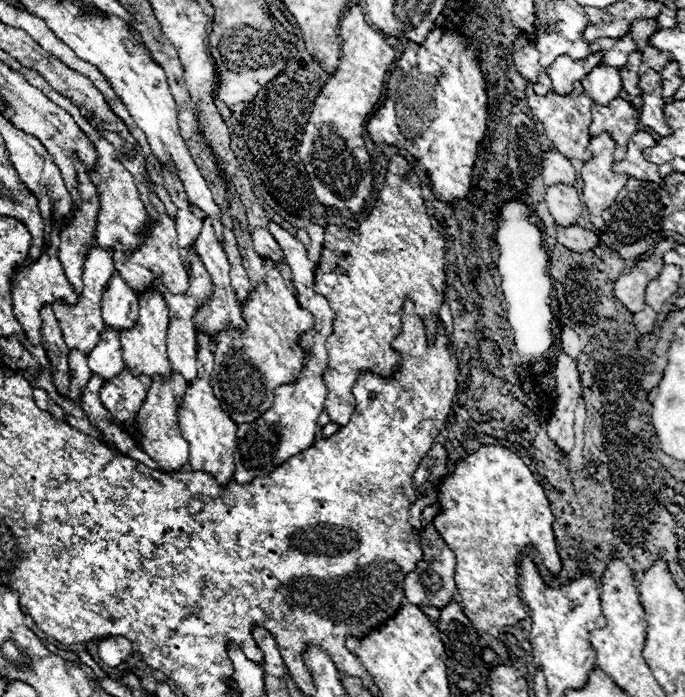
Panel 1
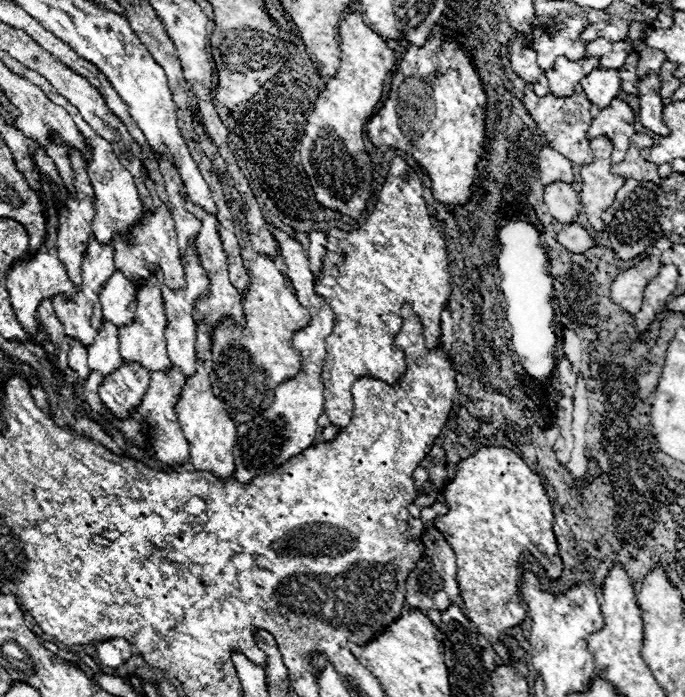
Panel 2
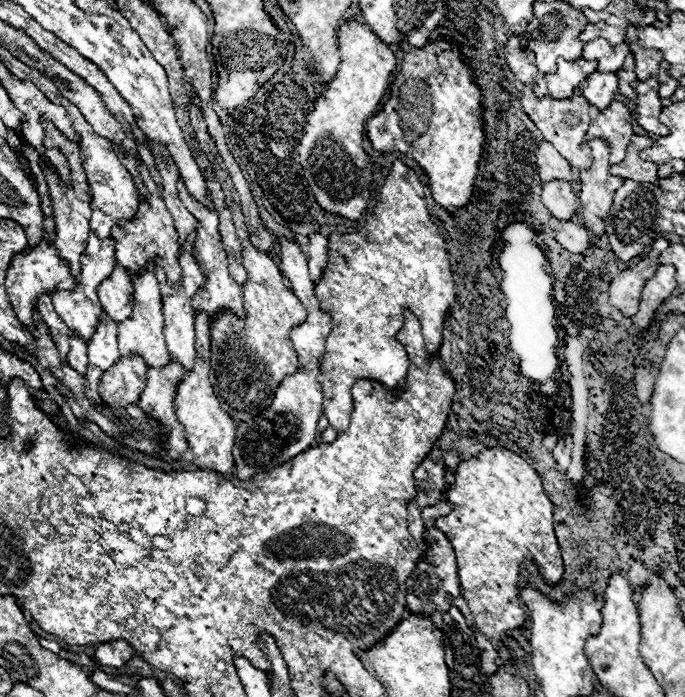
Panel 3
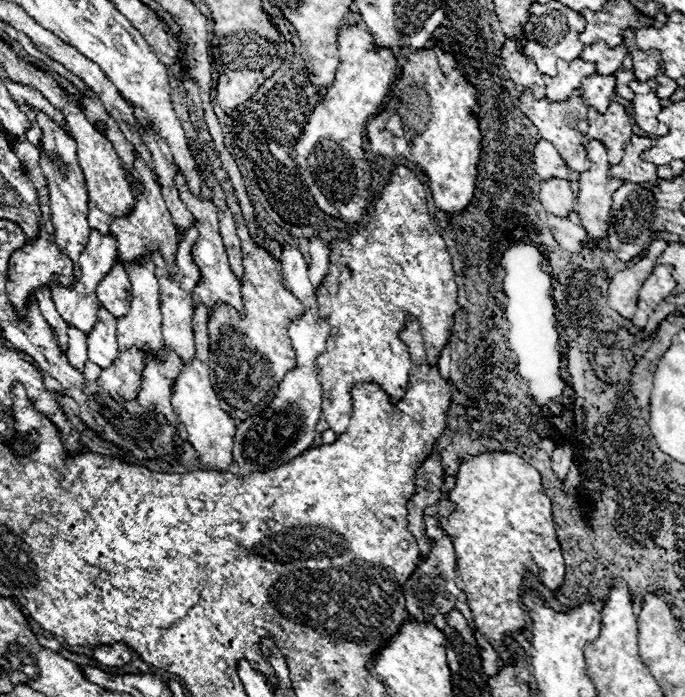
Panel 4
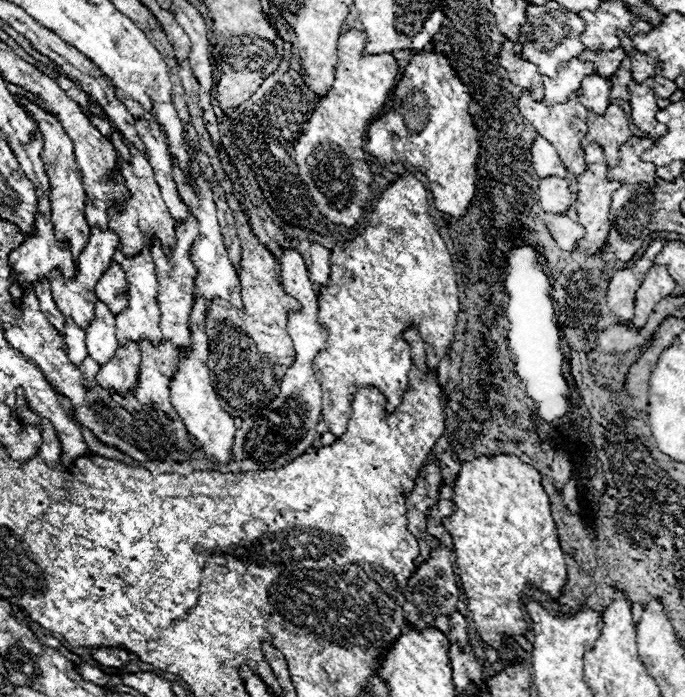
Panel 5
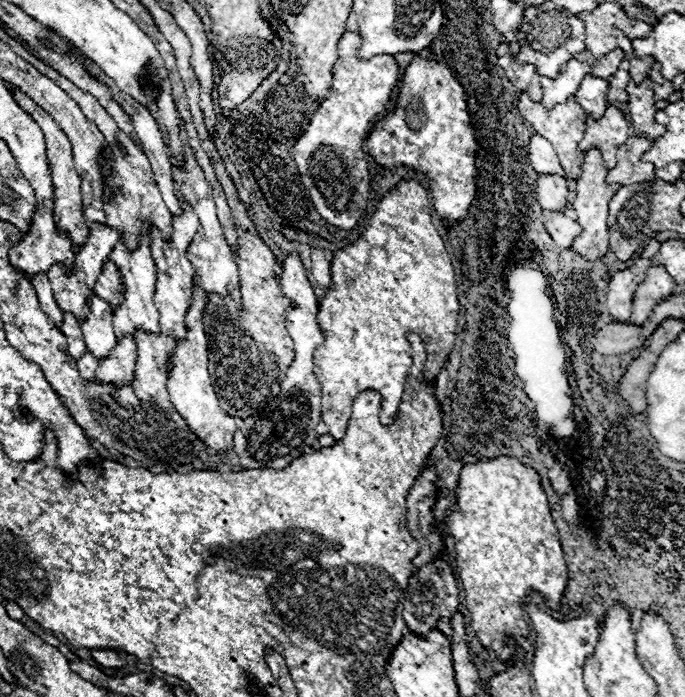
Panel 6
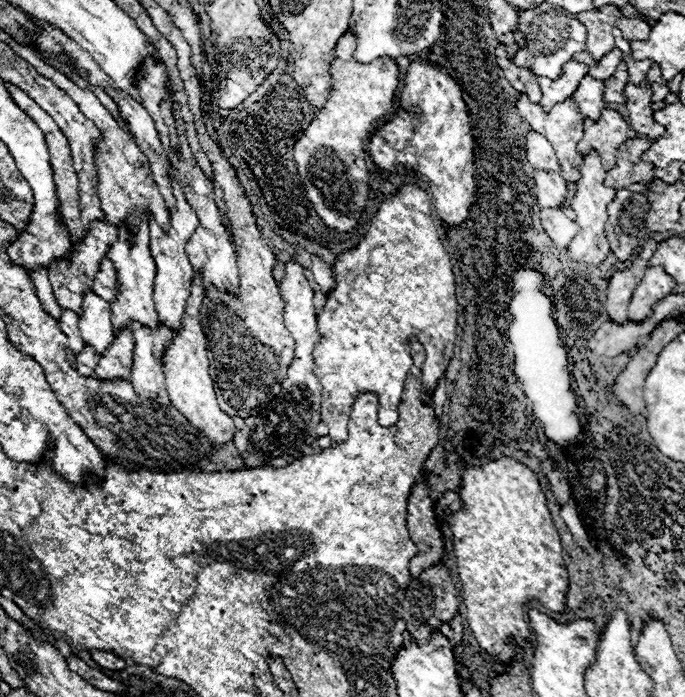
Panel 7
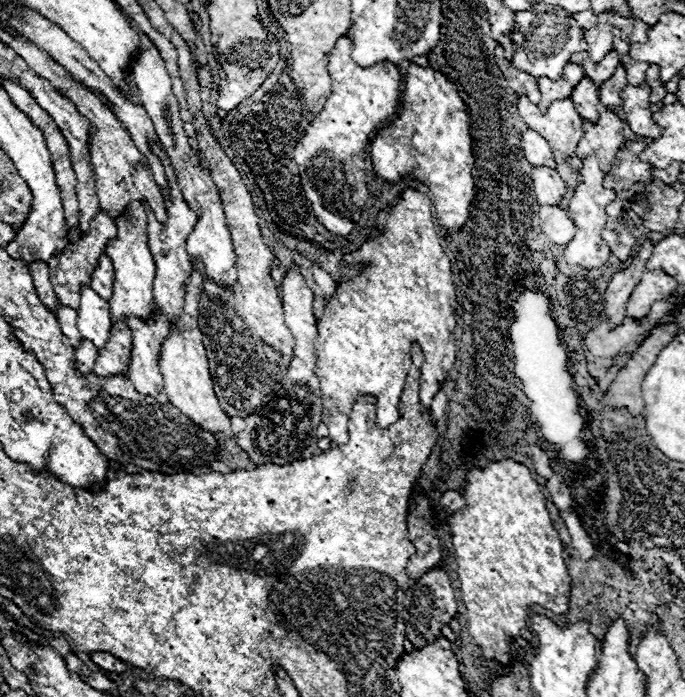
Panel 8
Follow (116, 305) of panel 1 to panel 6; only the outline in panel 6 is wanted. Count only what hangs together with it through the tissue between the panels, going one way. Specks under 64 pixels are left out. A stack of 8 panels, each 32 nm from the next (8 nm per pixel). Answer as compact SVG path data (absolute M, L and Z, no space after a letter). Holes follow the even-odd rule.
M108 260L100 272L100 278L96 280L94 294L98 298L104 298L104 302L108 302L114 308L116 304L120 304L120 290L122 290L122 282L120 282L118 268L114 262Z

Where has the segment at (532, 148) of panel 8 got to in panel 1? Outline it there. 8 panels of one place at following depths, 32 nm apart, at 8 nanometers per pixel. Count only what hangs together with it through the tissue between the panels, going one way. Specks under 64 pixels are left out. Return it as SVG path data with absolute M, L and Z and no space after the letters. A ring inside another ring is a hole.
M548 150L542 154L542 180L546 186L552 186L554 182L574 184L576 182L576 170L568 158L564 158L556 150Z

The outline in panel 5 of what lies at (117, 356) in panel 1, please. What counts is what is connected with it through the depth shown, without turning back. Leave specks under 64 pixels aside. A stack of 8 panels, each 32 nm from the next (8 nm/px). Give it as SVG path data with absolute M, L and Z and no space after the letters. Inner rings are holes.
M102 300L94 302L94 320L90 322L88 328L84 328L84 334L86 334L88 354L98 364L108 362L116 352L118 340L114 330L114 314Z

